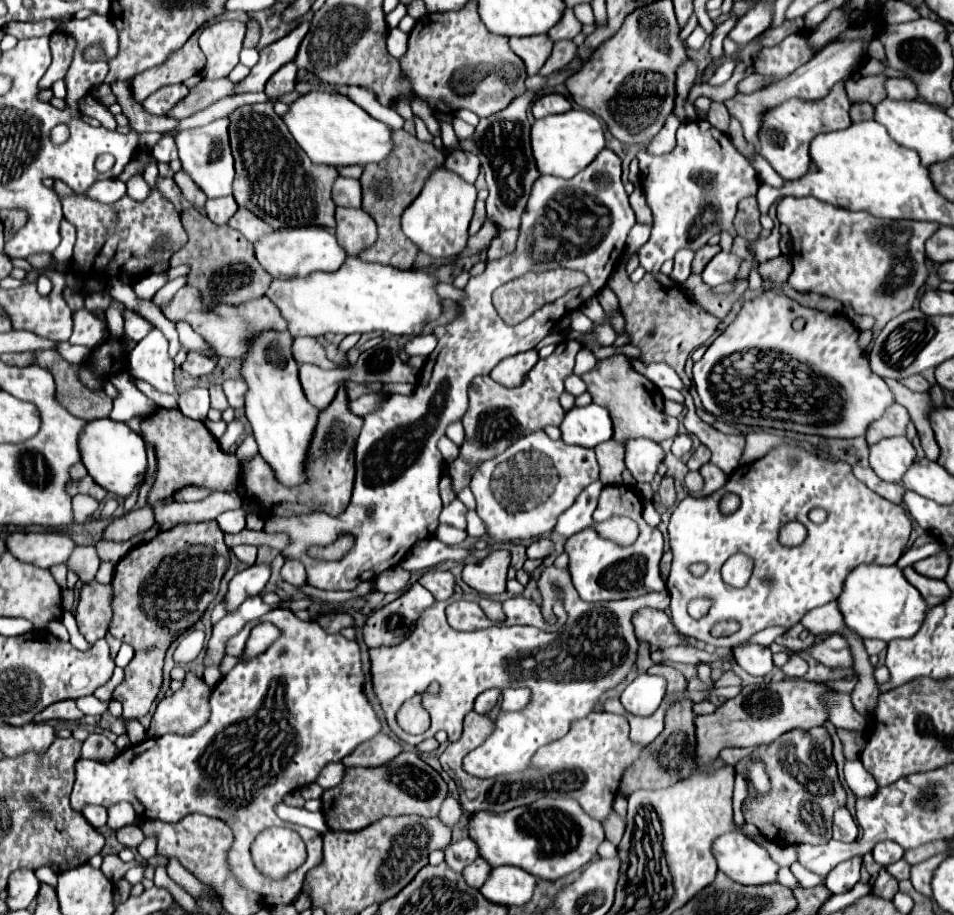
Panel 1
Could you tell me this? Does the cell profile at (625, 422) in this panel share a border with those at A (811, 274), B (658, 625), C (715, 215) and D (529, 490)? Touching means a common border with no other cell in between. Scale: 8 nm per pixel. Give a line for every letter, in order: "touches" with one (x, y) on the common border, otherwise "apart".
A: apart
B: apart
C: apart
D: apart

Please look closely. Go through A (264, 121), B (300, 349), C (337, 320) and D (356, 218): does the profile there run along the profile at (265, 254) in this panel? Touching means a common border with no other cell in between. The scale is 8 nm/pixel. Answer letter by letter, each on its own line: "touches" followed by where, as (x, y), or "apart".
A: touches (304, 226)
B: apart
C: touches (314, 272)
D: touches (340, 243)

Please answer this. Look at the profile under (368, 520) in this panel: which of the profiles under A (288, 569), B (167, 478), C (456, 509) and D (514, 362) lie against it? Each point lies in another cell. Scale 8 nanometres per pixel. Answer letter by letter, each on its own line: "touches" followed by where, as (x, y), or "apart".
A: touches (302, 563)
B: apart
C: touches (439, 514)
D: touches (511, 355)

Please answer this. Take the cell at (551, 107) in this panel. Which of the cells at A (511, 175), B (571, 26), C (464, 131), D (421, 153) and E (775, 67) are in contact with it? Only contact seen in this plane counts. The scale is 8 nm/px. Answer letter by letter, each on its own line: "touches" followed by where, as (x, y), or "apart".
A: touches (532, 100)
B: apart
C: apart
D: apart
E: apart

